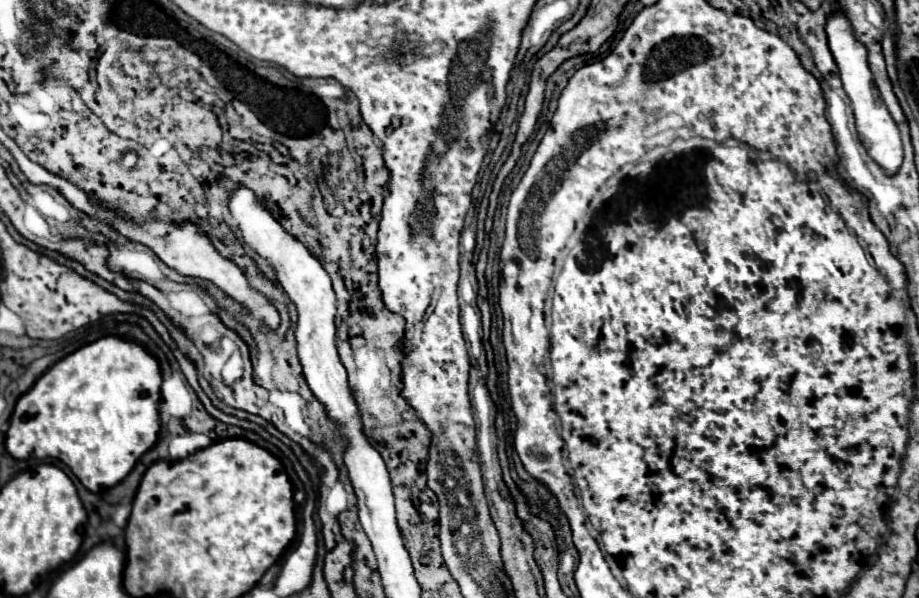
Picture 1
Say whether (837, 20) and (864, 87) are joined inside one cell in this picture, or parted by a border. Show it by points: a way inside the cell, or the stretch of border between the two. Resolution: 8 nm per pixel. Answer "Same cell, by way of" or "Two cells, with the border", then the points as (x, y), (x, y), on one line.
Same cell, by way of (841, 39)

